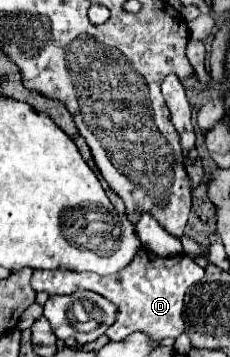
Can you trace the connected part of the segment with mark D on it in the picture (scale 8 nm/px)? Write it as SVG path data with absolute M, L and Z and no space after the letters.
M140 248L140 254L132 258L132 262L112 276L98 276L92 272L70 272L70 270L34 270L32 288L36 292L48 294L72 294L76 290L92 290L108 298L114 306L118 306L116 322L106 330L110 340L122 340L136 330L146 332L152 340L176 338L184 332L182 320L182 302L186 290L204 278L204 268L200 268L190 256L178 254L172 258L158 256L156 252L148 252Z

